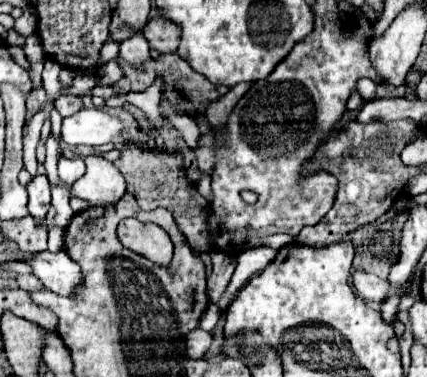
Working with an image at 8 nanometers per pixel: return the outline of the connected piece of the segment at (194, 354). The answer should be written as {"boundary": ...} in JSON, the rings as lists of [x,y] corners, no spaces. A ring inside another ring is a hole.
{"boundary":[[[194,329],[190,331],[190,335],[186,337],[186,355],[192,359],[200,359],[206,355],[208,347],[212,345],[212,333],[204,331],[204,329]]]}

